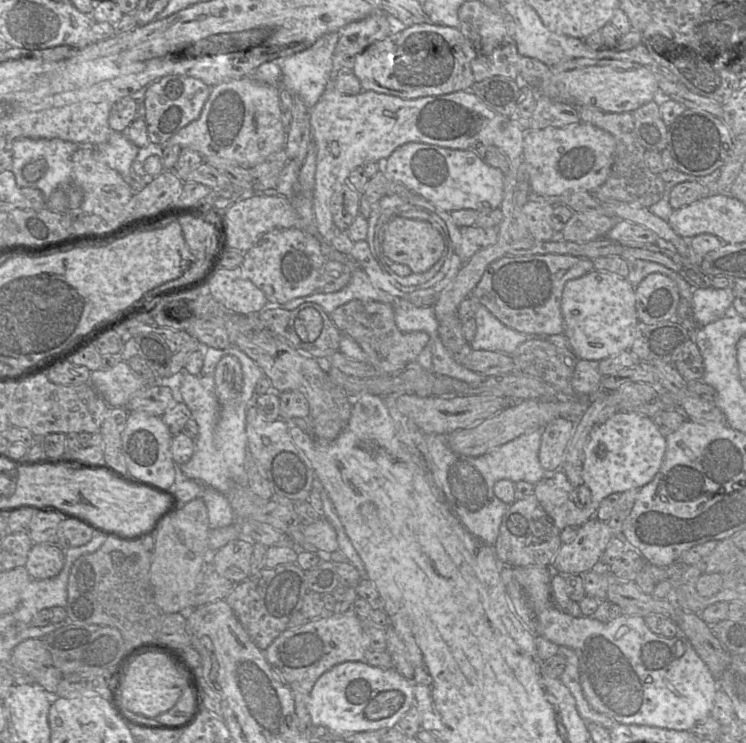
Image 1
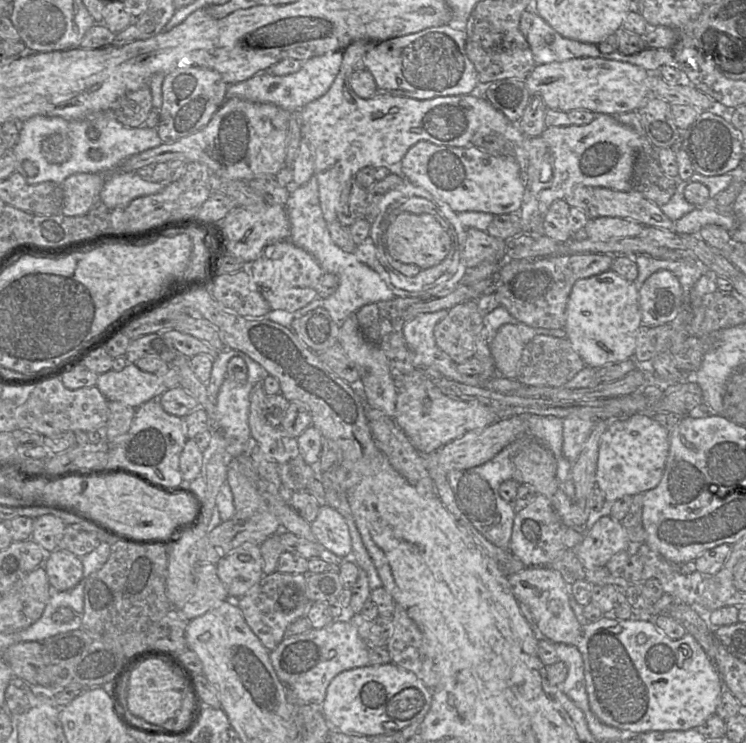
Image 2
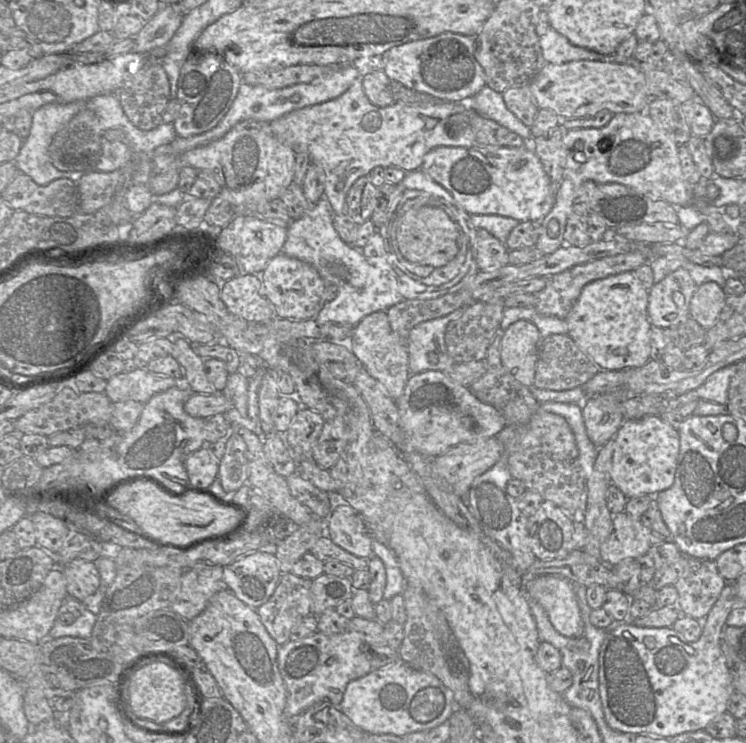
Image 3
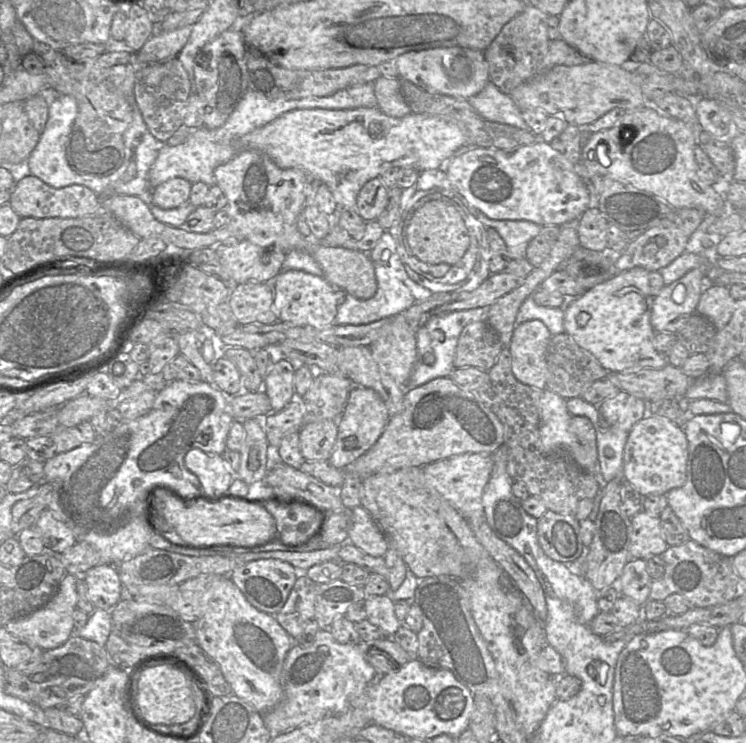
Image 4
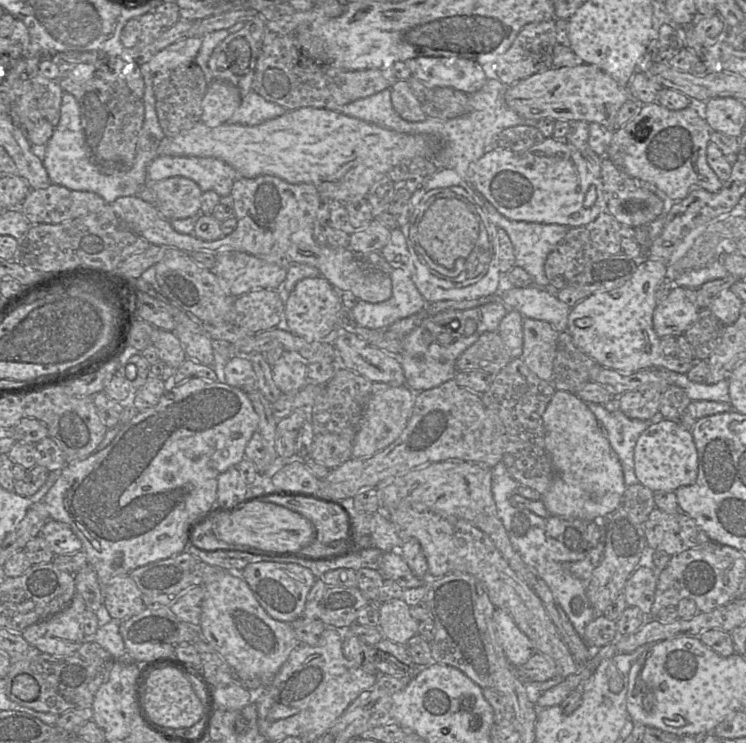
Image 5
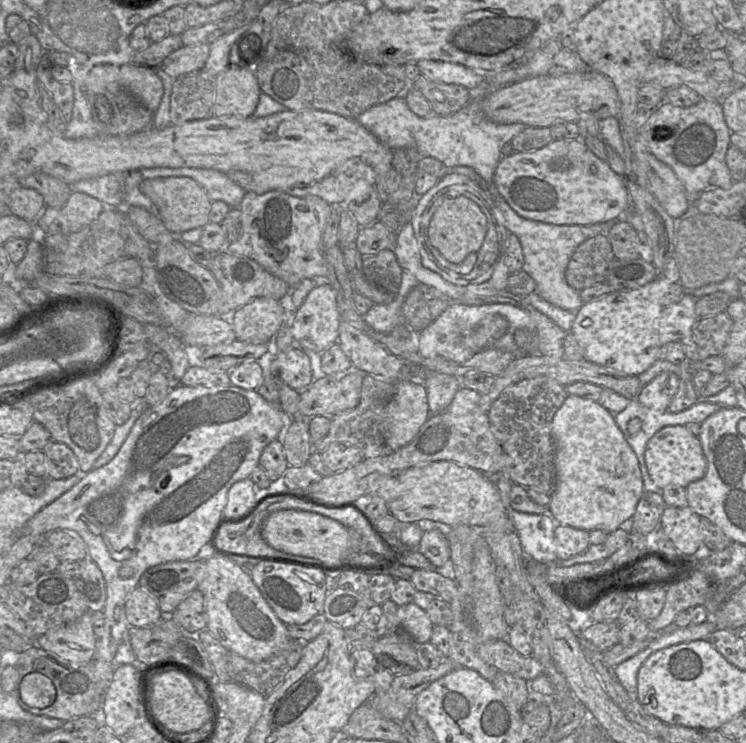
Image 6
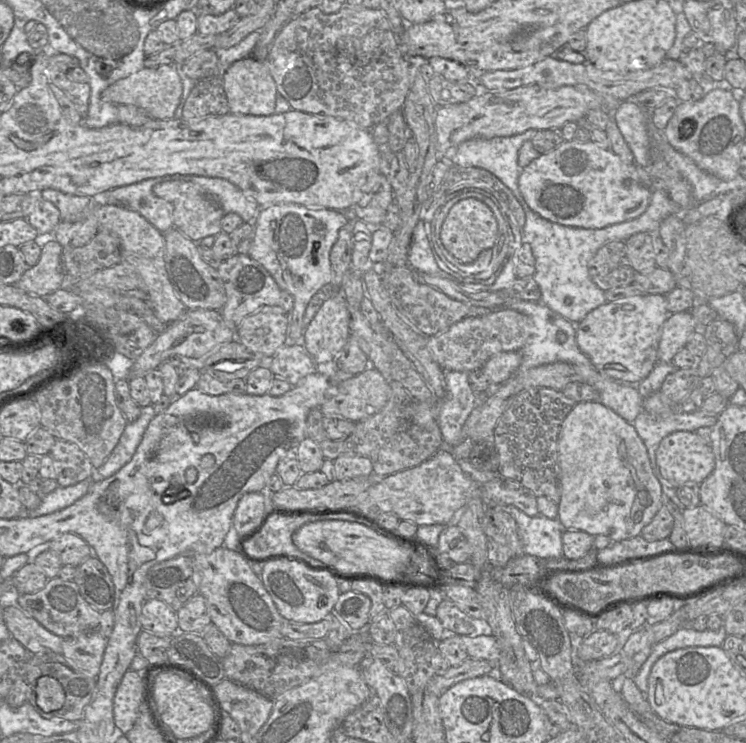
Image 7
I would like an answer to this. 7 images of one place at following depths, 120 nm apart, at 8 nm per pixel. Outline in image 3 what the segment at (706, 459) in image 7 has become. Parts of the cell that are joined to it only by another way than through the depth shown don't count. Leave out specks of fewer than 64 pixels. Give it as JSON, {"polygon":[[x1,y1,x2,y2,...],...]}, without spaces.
{"polygon":[[649,415,625,420,613,437,613,442,610,480,626,497,656,496,673,485,680,437,678,430,663,421,660,416]]}

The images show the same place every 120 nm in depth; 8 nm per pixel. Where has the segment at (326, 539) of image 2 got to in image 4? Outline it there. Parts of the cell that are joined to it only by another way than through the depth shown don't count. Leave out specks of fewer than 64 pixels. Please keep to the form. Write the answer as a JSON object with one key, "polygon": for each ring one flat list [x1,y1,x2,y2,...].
{"polygon":[[362,506,351,509,351,513,348,542,373,557,383,556,390,549,389,544,370,513]]}

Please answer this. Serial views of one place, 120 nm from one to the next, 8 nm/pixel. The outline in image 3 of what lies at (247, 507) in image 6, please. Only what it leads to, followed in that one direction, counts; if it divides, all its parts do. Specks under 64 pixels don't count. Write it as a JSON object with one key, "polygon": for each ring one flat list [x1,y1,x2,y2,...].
{"polygon":[[202,447,183,458,190,486,206,490,217,479,220,460,207,448]]}

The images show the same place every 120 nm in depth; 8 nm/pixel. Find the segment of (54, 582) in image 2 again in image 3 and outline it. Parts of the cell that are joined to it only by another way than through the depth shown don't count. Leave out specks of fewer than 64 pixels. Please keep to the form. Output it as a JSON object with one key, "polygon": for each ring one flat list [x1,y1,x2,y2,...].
{"polygon":[[75,559,61,568,68,596,82,602,100,587,100,575,93,562]]}

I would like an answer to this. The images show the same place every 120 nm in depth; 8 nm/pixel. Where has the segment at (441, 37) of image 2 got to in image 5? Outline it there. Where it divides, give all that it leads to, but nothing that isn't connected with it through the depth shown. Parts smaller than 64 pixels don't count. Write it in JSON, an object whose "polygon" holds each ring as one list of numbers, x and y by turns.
{"polygon":[[417,57,404,62,412,77,428,87,450,87,472,94,480,90,487,73,471,59,457,57]]}

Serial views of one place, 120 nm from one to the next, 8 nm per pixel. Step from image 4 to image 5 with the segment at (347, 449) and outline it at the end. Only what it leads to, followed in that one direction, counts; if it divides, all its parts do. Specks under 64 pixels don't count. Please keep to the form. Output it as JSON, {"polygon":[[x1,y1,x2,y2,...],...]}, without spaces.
{"polygon":[[373,382,359,429,352,441,352,458,372,456,392,444,403,432,411,416,416,393,407,385,391,386]]}

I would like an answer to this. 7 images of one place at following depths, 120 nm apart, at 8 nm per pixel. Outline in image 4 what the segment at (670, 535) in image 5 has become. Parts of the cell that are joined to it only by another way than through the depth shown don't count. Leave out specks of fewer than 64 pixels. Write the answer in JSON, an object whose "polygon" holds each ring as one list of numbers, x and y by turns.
{"polygon":[[639,512,631,518,633,536,629,550,631,559,647,559,661,555,669,545,662,538,659,517]]}

